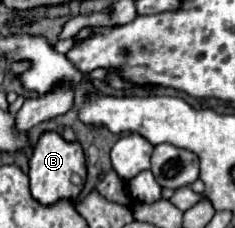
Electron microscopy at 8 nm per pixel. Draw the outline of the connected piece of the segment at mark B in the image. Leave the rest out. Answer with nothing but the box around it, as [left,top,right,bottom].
[29,132,87,206]

